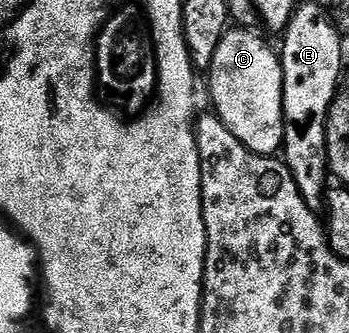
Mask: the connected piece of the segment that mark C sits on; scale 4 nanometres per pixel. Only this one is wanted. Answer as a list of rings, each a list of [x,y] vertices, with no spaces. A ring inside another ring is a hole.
[[[242,27],[225,31],[222,42],[214,52],[211,66],[206,70],[208,90],[217,114],[224,126],[238,138],[246,149],[262,156],[275,155],[284,143],[284,66],[279,53],[276,53],[262,40],[257,31]]]

